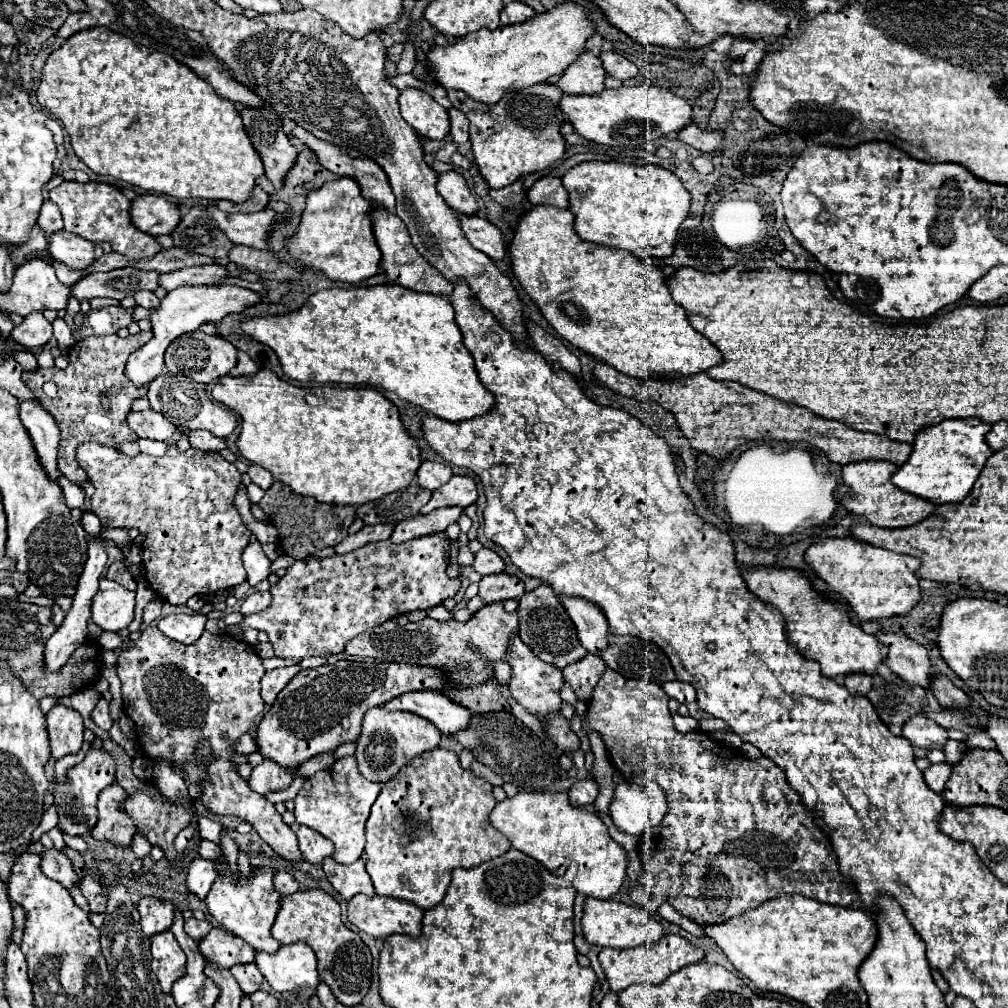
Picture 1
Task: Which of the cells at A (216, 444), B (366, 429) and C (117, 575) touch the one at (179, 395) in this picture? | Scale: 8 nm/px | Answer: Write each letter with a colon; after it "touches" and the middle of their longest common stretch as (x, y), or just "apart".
A: touches (209, 432)
B: touches (225, 406)
C: apart

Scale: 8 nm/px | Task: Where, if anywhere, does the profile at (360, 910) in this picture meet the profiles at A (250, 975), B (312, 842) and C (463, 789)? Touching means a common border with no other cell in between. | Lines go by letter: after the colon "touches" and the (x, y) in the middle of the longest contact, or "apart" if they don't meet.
A: apart
B: apart
C: touches (402, 899)

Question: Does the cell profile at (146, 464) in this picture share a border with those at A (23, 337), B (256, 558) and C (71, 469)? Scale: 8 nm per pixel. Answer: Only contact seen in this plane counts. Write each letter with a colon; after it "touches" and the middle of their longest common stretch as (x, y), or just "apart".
A: apart
B: touches (243, 563)
C: touches (79, 461)

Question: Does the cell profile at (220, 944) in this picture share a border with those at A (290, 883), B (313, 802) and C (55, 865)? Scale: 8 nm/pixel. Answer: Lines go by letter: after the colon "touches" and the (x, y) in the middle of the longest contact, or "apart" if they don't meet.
A: apart
B: apart
C: apart

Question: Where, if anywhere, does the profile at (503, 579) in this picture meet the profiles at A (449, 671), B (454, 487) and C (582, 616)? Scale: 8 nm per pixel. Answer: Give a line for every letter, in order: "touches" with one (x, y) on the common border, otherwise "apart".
A: touches (494, 602)
B: apart
C: apart

